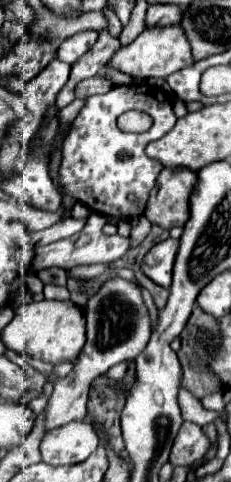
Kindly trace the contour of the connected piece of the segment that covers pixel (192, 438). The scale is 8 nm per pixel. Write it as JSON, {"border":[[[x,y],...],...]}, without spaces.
{"border":[[[183,422],[183,426],[175,438],[175,444],[171,448],[169,462],[173,466],[189,466],[189,464],[201,460],[205,456],[205,452],[209,450],[209,446],[211,446],[211,442],[199,424]]]}

